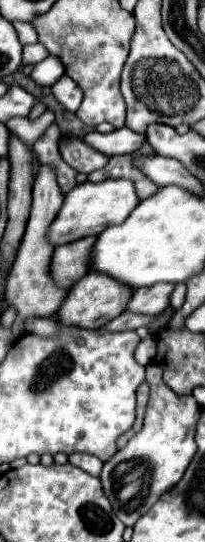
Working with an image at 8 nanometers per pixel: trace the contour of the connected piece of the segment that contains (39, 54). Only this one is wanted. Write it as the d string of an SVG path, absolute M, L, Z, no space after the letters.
M39 43L23 47L23 65L27 65L27 63L39 63L45 57L47 57L47 49L43 49L43 45L39 45Z

